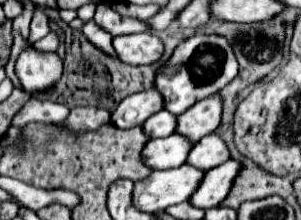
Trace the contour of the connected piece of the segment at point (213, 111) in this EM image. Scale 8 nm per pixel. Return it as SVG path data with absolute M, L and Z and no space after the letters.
M219 93L197 101L193 107L189 107L185 113L177 117L177 133L191 137L193 143L213 133L221 123L221 109L223 109L221 101L223 99Z

